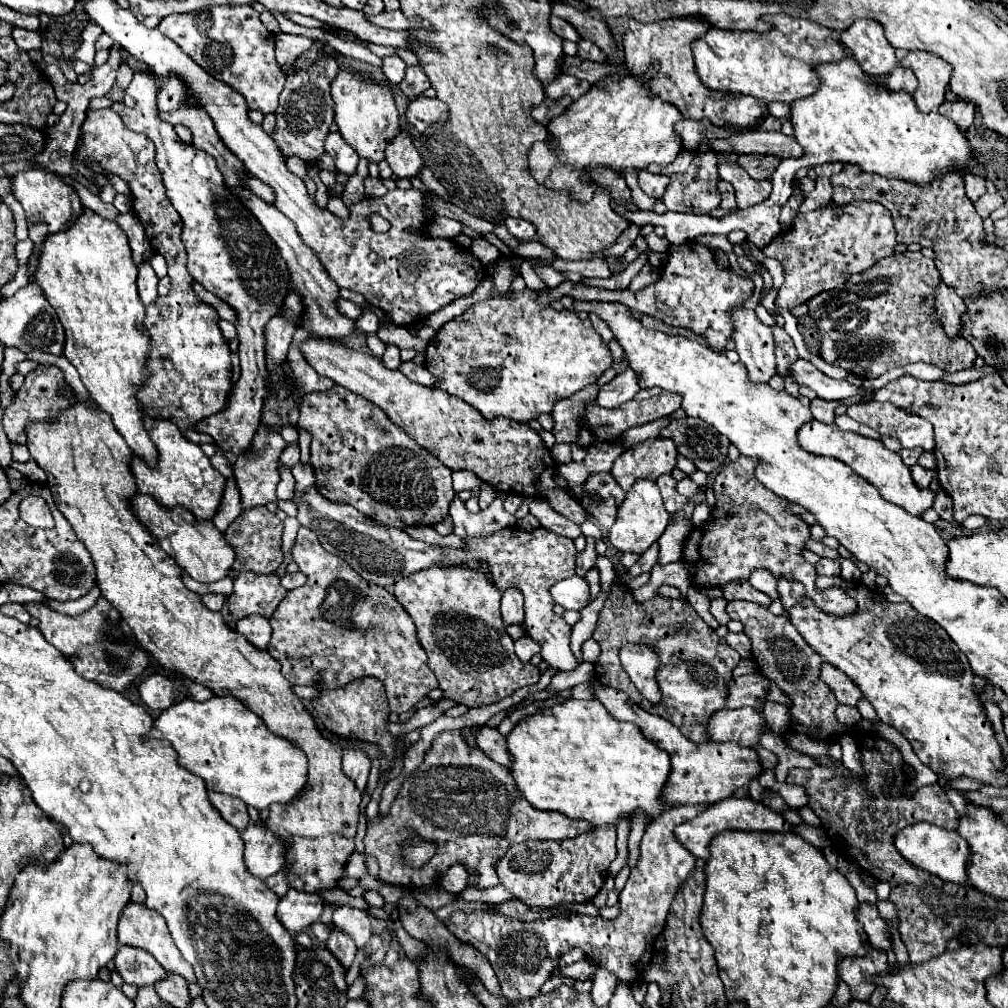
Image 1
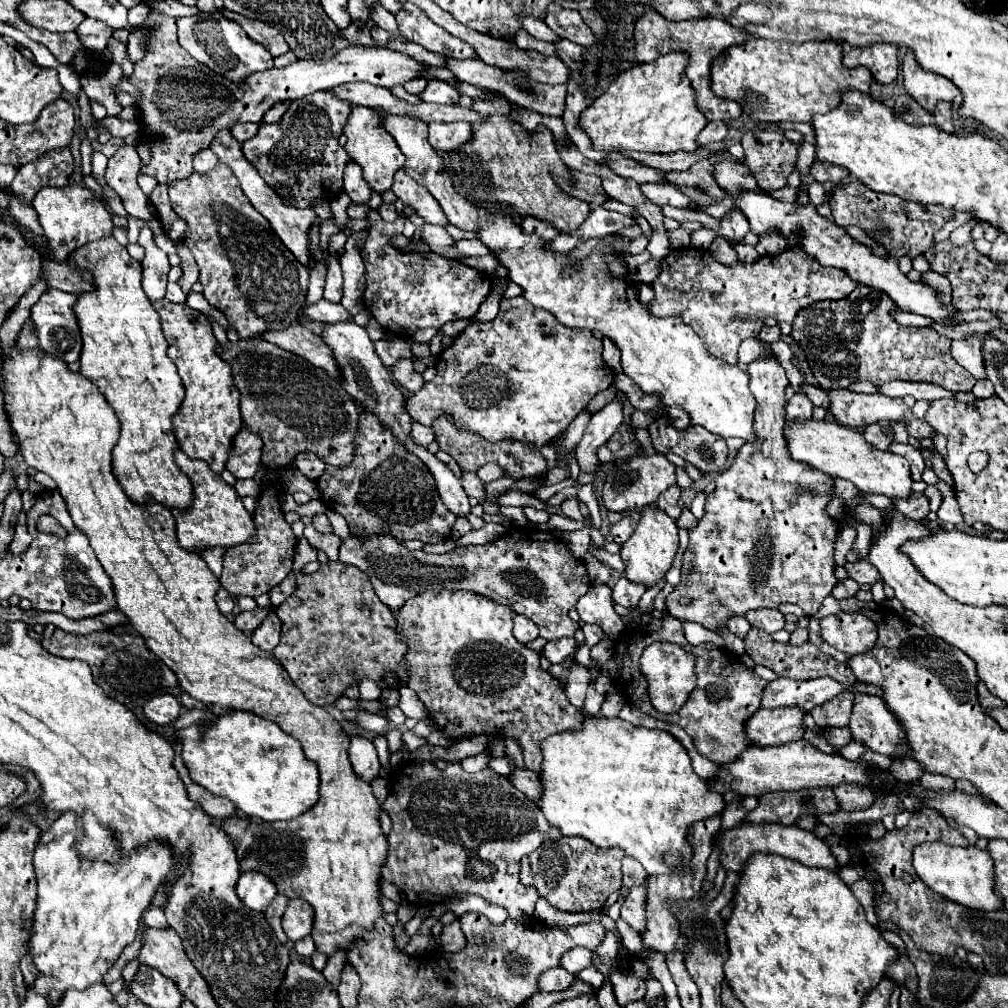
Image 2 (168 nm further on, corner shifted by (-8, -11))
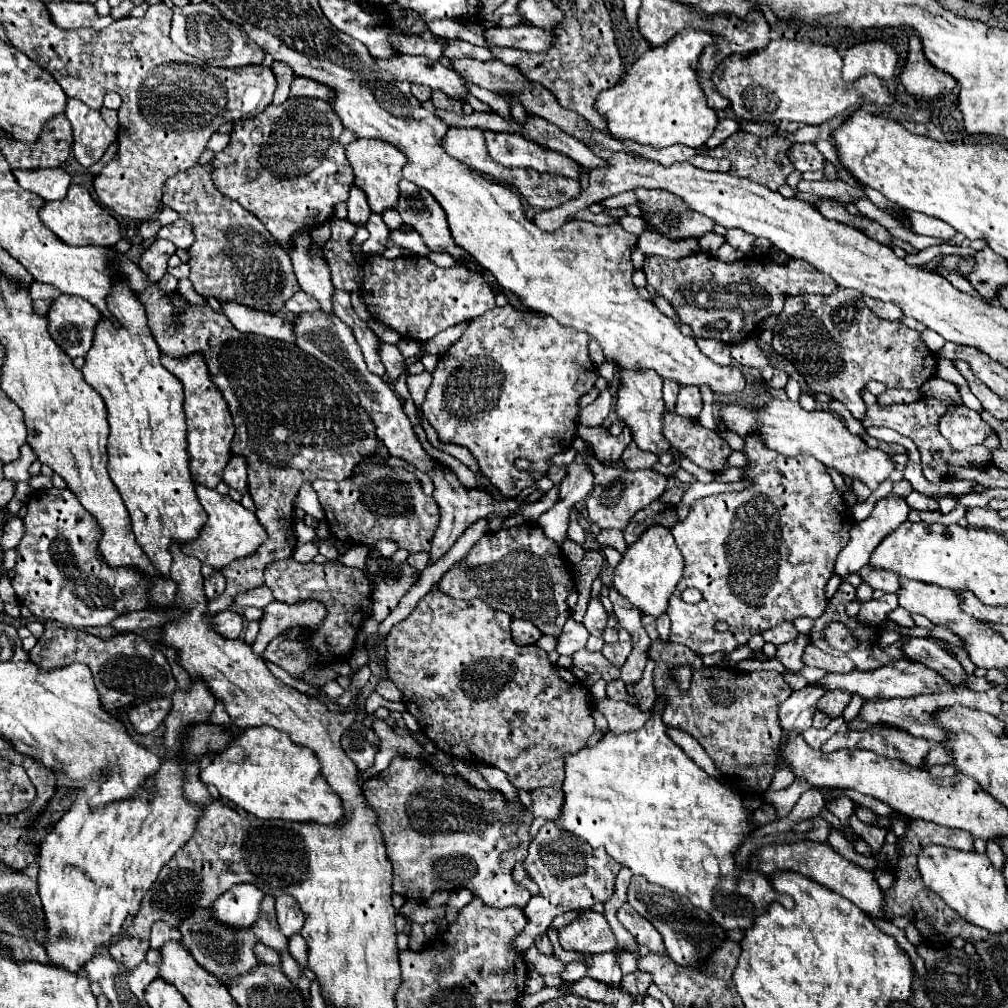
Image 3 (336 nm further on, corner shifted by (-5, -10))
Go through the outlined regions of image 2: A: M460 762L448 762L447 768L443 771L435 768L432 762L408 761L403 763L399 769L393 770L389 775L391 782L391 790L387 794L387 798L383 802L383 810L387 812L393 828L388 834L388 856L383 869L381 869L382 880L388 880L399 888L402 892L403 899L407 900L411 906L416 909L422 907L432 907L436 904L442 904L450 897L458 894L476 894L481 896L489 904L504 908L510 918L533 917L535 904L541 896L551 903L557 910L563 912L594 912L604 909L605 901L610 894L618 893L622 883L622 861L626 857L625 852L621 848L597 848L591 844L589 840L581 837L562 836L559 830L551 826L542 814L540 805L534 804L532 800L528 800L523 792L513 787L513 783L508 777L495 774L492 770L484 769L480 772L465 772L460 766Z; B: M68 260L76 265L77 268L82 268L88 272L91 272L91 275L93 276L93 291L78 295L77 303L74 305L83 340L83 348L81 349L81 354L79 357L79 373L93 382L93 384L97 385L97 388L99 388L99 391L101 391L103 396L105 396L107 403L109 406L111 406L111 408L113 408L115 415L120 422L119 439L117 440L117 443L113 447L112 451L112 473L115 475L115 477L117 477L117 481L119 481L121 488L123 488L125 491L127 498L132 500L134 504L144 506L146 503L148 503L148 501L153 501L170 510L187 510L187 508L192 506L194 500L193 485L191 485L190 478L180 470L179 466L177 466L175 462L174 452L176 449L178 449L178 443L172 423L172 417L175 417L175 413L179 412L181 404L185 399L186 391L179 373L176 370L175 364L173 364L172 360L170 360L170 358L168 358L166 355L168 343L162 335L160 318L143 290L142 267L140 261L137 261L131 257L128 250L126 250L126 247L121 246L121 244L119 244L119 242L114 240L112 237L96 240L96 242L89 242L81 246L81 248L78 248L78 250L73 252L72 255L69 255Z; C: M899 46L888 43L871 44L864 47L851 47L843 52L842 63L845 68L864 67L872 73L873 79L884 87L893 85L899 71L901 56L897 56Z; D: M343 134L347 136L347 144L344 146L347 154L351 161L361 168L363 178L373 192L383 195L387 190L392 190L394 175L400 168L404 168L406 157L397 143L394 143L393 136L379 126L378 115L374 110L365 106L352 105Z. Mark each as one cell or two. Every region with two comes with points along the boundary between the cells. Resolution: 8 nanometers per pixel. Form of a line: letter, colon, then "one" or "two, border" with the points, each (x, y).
A: two, border (562, 837), (546, 839), (519, 863), (519, 880), (527, 886), (532, 886), (539, 896)
B: one
C: one
D: one

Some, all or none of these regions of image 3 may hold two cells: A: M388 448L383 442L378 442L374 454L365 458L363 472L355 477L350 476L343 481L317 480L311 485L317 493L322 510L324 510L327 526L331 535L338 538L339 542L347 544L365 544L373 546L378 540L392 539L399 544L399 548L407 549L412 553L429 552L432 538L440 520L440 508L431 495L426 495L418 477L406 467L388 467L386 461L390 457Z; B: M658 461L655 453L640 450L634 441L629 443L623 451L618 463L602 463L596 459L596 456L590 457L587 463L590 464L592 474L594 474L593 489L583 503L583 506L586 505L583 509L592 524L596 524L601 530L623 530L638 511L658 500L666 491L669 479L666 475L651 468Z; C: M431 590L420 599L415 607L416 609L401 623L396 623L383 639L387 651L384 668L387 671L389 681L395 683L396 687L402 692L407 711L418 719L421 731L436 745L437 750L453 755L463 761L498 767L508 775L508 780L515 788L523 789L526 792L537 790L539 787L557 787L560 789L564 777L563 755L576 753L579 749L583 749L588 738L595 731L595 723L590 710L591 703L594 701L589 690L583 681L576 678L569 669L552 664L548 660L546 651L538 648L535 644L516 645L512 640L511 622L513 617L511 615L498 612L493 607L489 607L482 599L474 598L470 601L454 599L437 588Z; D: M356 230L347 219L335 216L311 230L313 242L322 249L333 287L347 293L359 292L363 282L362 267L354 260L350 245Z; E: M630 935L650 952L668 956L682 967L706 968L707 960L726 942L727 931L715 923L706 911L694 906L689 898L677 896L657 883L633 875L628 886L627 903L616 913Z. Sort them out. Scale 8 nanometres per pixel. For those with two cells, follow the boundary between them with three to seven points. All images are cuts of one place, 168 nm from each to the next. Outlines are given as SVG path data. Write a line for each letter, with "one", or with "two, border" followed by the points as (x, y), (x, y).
A: one
B: two, border (619, 462), (628, 469), (650, 468)
C: one
D: two, border (329, 221), (329, 237), (321, 248)
E: two, border (627, 902), (659, 932), (667, 955)

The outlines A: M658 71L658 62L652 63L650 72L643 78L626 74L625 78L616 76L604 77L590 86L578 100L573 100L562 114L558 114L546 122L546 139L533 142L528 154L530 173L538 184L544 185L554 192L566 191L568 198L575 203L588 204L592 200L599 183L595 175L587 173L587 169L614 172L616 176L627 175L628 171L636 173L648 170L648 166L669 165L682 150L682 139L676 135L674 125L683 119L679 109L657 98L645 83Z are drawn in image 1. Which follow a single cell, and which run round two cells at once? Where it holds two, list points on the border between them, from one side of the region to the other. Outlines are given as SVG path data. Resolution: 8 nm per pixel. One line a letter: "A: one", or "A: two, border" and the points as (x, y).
A: one

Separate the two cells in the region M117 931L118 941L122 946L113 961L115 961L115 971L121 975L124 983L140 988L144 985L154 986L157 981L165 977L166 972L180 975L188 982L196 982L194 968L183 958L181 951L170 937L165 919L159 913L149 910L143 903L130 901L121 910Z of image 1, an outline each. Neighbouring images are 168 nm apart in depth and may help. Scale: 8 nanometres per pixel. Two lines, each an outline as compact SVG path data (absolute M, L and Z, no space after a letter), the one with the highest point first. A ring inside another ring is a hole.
M130 901L121 910L121 914L118 917L117 931L119 944L145 949L146 952L153 955L158 964L161 964L161 968L165 969L165 972L180 975L188 982L196 982L194 968L183 958L181 951L176 947L172 937L170 937L170 931L167 928L165 919L159 913L149 910L143 903Z
M122 945L113 961L115 961L115 971L121 975L124 983L136 985L136 987L154 986L166 975L161 964L158 964L153 955L145 949Z

